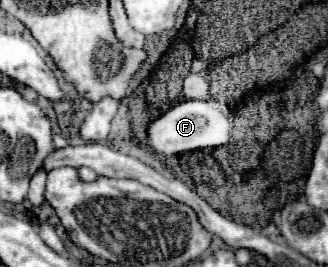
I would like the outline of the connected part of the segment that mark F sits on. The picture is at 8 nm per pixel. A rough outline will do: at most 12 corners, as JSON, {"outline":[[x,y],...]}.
{"outline":[[181,102],[151,122],[161,156],[229,142],[213,102]]}

